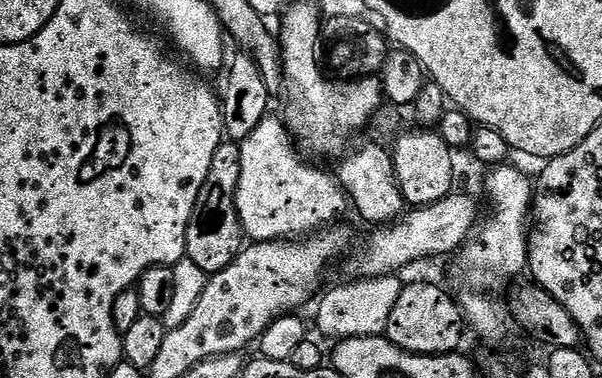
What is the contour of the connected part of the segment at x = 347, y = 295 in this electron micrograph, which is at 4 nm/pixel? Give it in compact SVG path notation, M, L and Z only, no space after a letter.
M396 274L374 279L353 279L348 281L349 283L341 283L338 287L331 288L329 292L326 290L316 304L316 307L318 306L315 311L317 331L333 339L332 341L368 335L385 335L391 309L395 309L395 301L399 301L399 293L403 286L402 280L397 279L400 278Z

